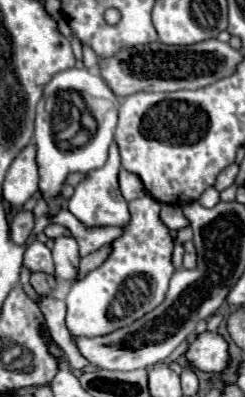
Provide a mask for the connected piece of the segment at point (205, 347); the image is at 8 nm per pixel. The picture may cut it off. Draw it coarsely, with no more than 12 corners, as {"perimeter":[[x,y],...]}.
{"perimeter":[[201,333],[187,351],[191,367],[221,373],[229,363],[219,333]]}

